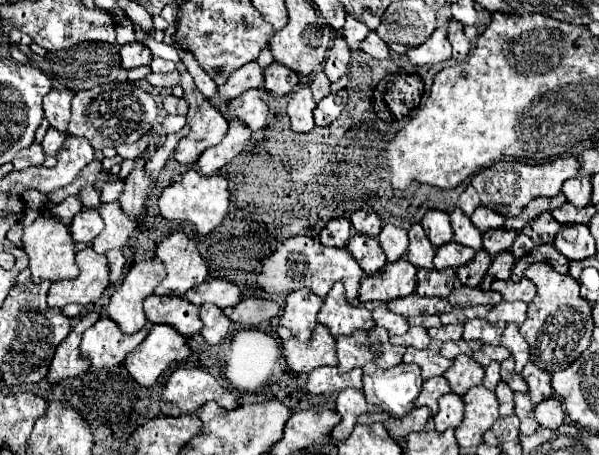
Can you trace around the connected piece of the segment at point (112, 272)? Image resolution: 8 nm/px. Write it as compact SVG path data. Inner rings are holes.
M109 250L105 252L107 260L109 260L109 284L117 284L121 280L123 268L125 268L125 256L121 250Z

